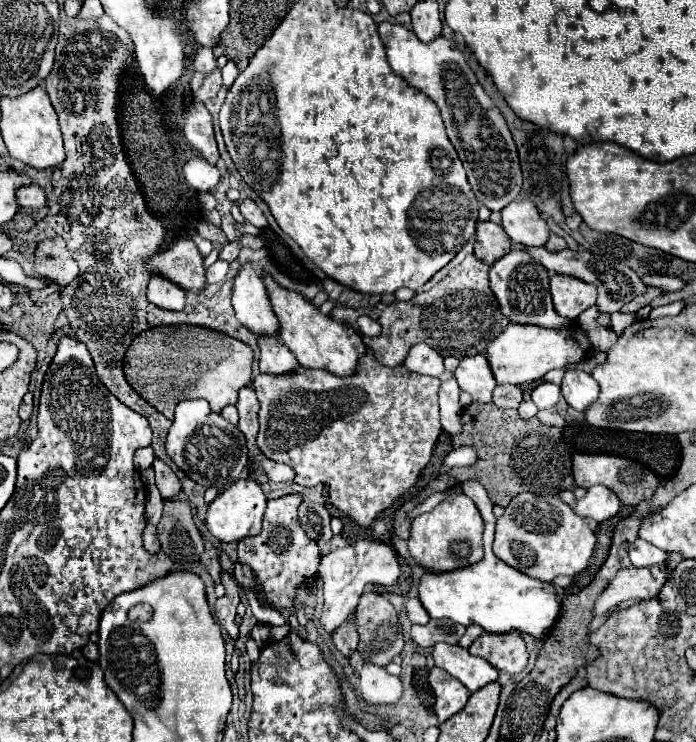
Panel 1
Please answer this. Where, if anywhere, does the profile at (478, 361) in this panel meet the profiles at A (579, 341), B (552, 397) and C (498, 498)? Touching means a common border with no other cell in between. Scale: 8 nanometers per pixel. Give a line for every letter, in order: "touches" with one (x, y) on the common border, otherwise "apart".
A: touches (490, 368)
B: apart
C: touches (482, 402)

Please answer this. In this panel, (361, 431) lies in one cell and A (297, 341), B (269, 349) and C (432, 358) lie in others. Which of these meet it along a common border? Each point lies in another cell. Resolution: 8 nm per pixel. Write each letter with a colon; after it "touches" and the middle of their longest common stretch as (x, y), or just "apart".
A: touches (331, 371)
B: touches (279, 374)
C: touches (417, 372)

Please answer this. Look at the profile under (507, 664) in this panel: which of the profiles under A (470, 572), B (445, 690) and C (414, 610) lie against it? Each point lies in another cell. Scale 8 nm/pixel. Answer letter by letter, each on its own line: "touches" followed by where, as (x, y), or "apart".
A: touches (503, 634)
B: apart
C: apart

